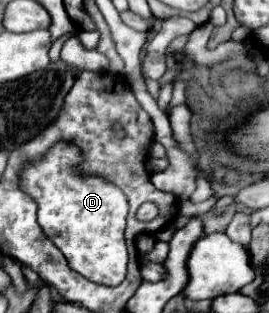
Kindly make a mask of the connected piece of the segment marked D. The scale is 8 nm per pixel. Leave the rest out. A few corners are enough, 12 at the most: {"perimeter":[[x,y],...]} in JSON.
{"perimeter":[[58,141],[22,169],[68,263],[118,285],[128,199]]}

